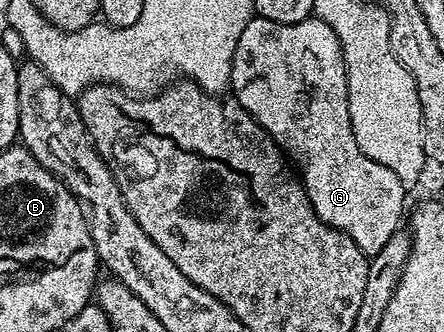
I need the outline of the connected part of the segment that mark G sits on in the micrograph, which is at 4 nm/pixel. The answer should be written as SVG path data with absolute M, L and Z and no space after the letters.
M253 16L249 24L245 24L245 32L241 32L241 40L237 40L229 86L232 91L235 89L234 101L239 102L241 108L245 108L245 112L261 124L261 128L265 128L267 135L297 167L305 192L320 220L345 232L345 236L349 236L364 254L372 256L381 252L389 238L401 229L399 221L402 218L404 221L405 183L399 179L397 172L389 172L385 164L369 160L369 156L357 148L357 136L353 136L353 124L349 120L347 65L337 32L314 16L297 24L277 24L273 20Z

